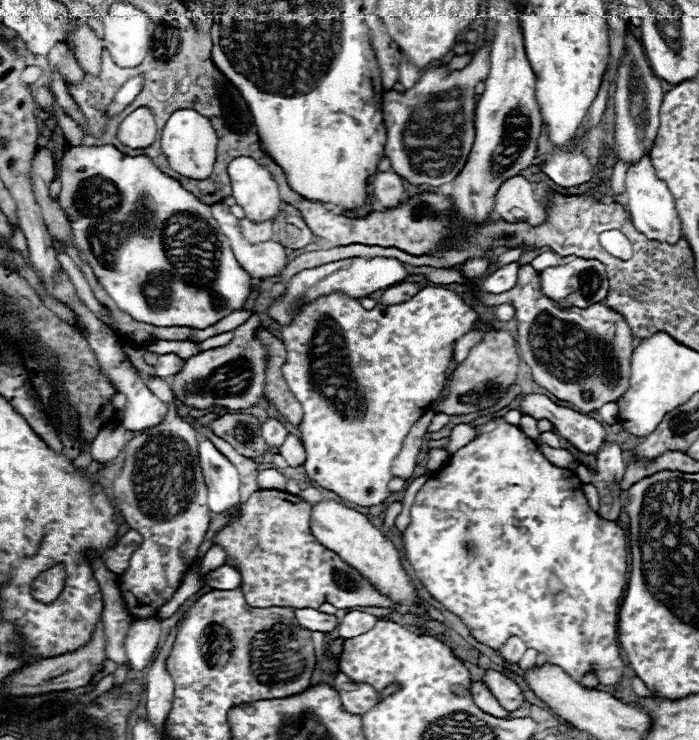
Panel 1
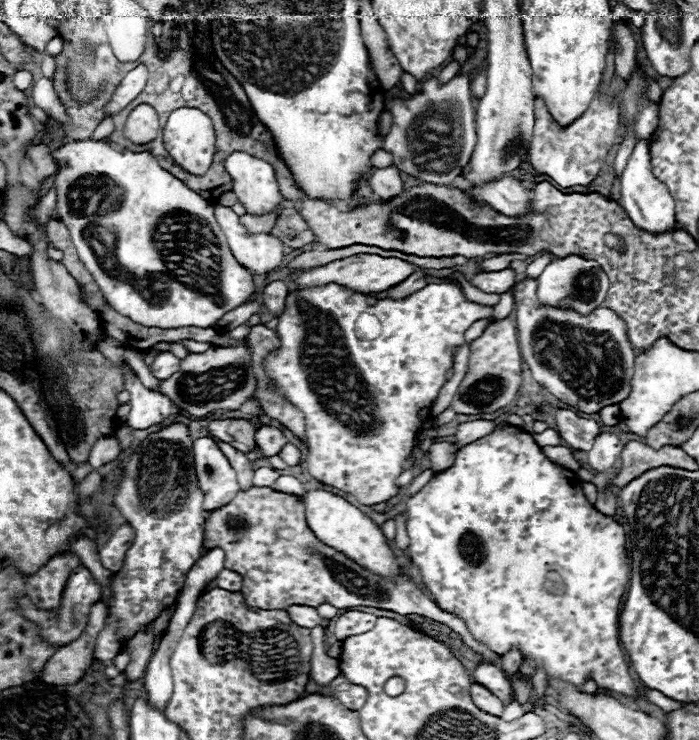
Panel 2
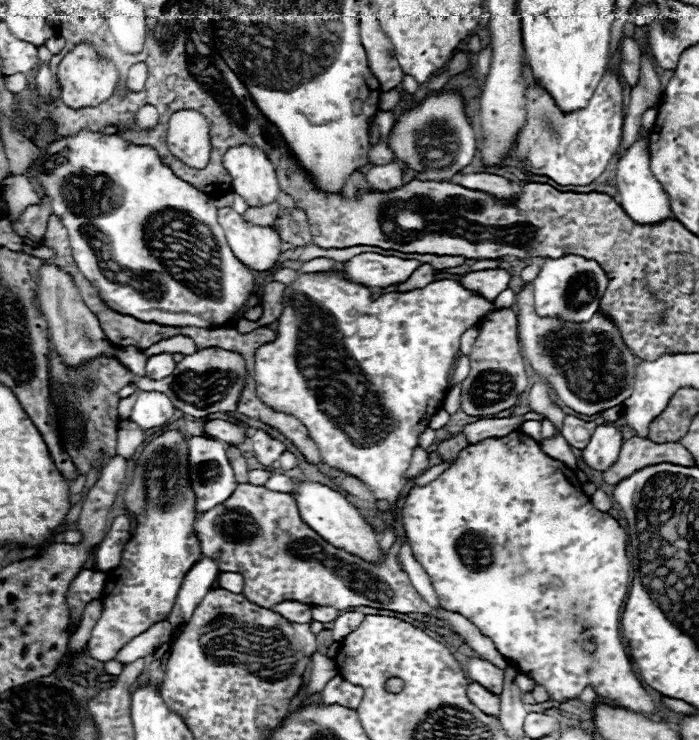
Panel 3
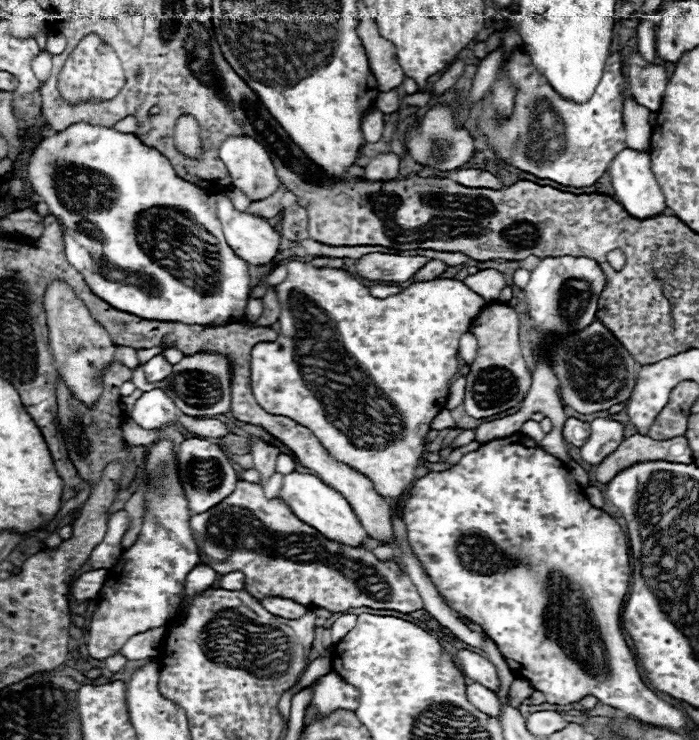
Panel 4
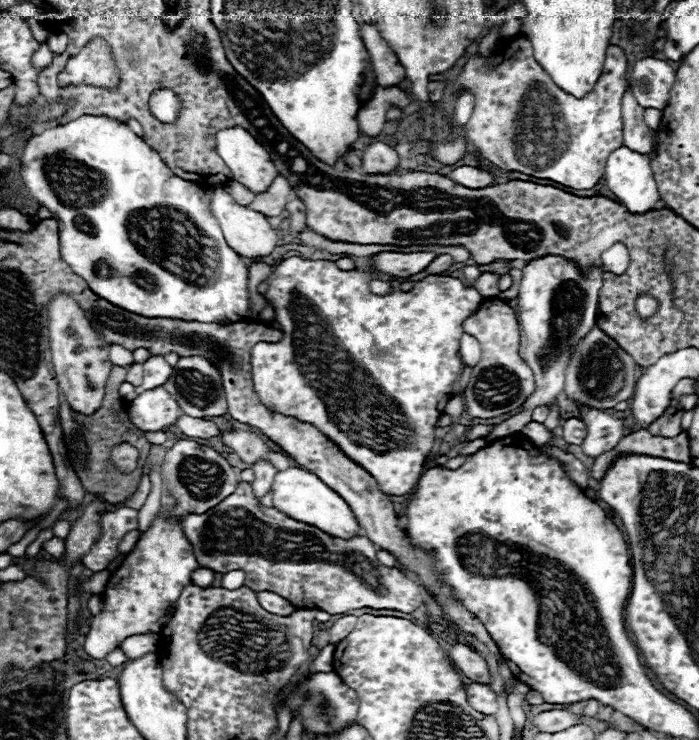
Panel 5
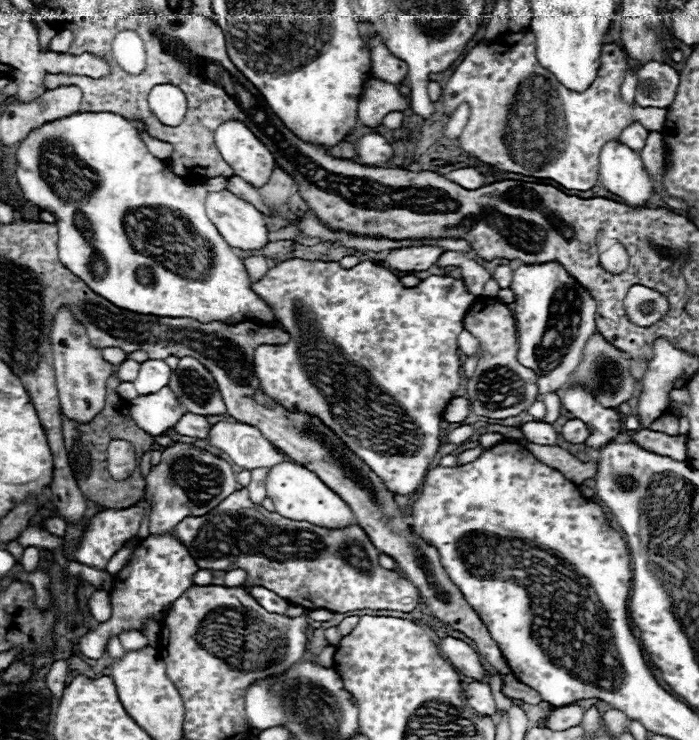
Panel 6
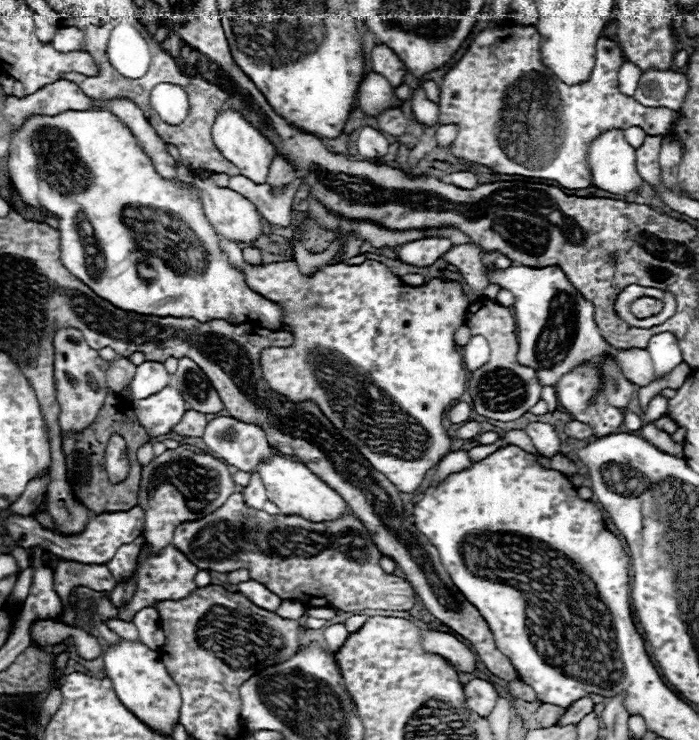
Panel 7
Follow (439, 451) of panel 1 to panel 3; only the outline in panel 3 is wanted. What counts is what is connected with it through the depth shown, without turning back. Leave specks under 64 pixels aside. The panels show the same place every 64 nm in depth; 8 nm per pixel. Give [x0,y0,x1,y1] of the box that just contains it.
[436,434,468,460]

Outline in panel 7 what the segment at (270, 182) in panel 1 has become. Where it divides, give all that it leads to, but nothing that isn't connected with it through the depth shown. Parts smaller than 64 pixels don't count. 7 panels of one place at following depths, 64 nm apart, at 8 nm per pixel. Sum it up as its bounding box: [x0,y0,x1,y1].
[212,108,276,184]

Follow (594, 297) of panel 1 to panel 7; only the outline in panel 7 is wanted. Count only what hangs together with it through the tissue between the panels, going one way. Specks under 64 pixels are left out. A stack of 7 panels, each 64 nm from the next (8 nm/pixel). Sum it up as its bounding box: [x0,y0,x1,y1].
[484,266,654,386]

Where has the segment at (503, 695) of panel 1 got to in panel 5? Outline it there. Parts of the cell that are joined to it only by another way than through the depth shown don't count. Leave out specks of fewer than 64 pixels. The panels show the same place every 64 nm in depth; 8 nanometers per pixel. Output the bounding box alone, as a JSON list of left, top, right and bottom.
[450,644,490,684]

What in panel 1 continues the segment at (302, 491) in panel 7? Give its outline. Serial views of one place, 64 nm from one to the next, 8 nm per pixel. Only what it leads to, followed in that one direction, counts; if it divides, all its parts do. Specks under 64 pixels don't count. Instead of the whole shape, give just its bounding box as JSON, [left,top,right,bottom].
[310,498,416,614]

